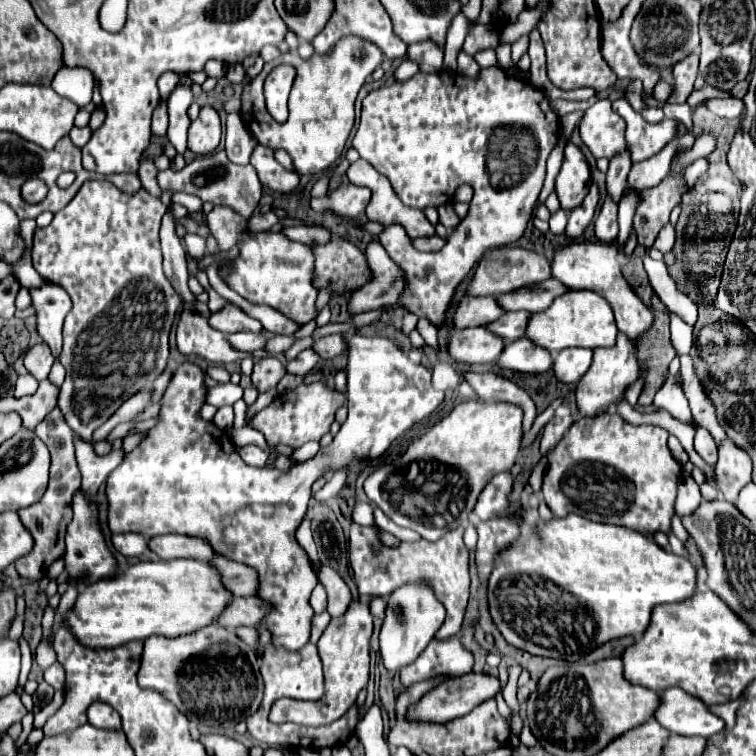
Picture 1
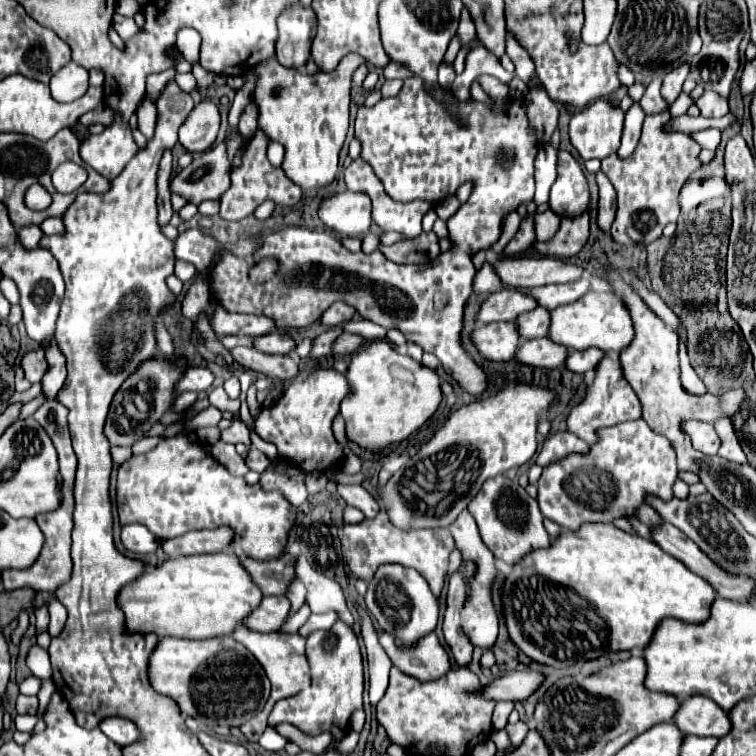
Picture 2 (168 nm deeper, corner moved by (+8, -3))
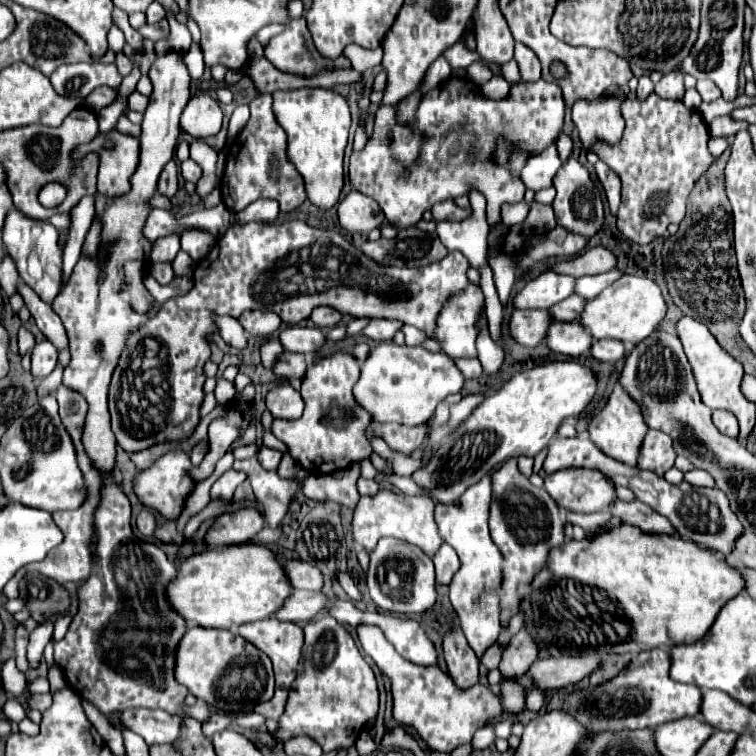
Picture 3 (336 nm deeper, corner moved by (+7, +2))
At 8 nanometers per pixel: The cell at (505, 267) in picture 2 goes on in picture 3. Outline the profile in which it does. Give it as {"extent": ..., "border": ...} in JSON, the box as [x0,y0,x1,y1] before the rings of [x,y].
{"extent":[553,245,617,277],"border":[[[599,245],[599,247],[593,247],[569,261],[557,263],[553,269],[557,273],[583,277],[583,275],[599,275],[603,271],[611,271],[615,265],[617,265],[617,257],[613,255],[613,251]]]}

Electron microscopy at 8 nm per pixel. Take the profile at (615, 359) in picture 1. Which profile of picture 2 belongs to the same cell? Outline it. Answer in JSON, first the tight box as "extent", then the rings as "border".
{"extent":[568,354,640,444],"border":[[[608,354],[602,358],[602,362],[596,366],[596,376],[592,380],[592,384],[586,386],[586,394],[584,398],[572,408],[572,412],[568,414],[568,430],[574,432],[578,438],[586,440],[588,444],[596,442],[596,428],[604,428],[604,426],[614,426],[618,422],[626,422],[626,420],[636,420],[640,418],[640,402],[634,394],[634,390],[630,388],[630,384],[624,380],[622,368],[618,360],[612,360]]]}

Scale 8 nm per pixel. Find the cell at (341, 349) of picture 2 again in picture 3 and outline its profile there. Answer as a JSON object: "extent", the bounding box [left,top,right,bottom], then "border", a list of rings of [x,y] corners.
{"extent":[365,319,403,343],"border":[[[373,319],[367,327],[365,327],[365,337],[369,337],[371,341],[379,343],[379,341],[389,341],[393,339],[393,335],[397,331],[401,331],[403,323],[401,321],[383,321],[383,319]]]}

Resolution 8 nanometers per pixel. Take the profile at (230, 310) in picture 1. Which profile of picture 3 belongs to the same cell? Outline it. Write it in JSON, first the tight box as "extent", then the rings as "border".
{"extent":[239,309,281,337],"border":[[[265,309],[247,311],[239,317],[239,321],[243,329],[253,337],[271,337],[281,327],[279,315],[273,311],[265,311]]]}

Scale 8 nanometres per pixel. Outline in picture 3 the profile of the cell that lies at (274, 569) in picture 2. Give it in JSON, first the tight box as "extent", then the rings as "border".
{"extent":[285,559,325,591],"border":[[[301,559],[287,561],[285,563],[285,569],[287,569],[287,577],[289,577],[293,589],[321,591],[323,583],[325,583],[323,573],[315,565],[311,565],[307,561],[301,561]]]}

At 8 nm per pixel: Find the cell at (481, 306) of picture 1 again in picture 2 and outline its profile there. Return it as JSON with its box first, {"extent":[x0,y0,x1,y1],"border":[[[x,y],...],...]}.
{"extent":[476,292,536,324],"border":[[[498,292],[498,294],[490,294],[478,314],[476,314],[476,322],[488,324],[488,322],[508,322],[508,320],[516,320],[518,314],[530,312],[536,308],[536,302],[520,292]]]}

